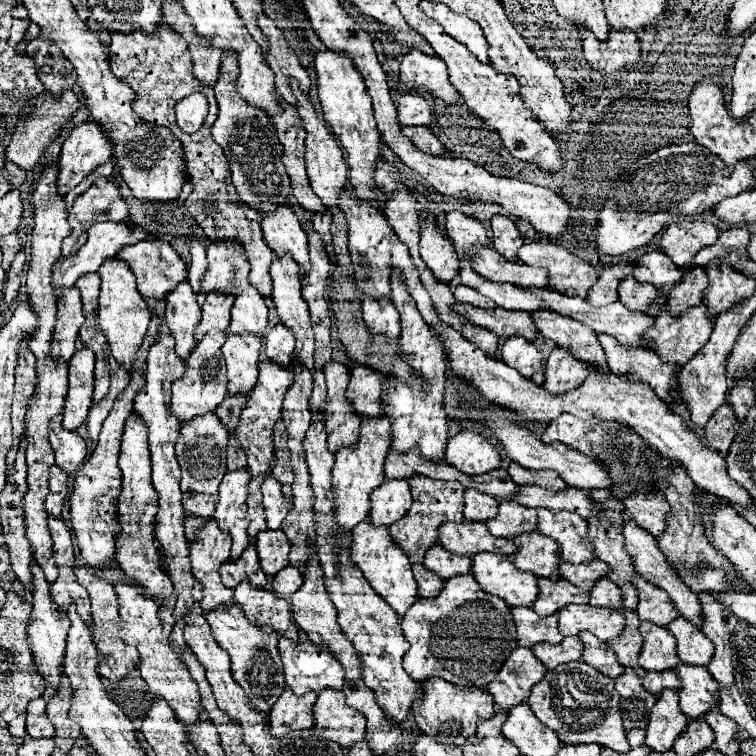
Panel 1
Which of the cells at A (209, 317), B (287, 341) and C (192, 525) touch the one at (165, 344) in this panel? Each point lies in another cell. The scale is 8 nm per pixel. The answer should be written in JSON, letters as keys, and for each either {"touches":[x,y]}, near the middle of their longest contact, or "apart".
{"A":"apart","B":"apart","C":{"touches":[183,529]}}

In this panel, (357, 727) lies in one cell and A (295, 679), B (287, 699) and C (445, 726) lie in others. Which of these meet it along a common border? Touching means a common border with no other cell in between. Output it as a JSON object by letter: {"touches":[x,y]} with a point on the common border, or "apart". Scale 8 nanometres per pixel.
{"A":{"touches":[329,688]},"B":{"touches":[312,711]},"C":"apart"}

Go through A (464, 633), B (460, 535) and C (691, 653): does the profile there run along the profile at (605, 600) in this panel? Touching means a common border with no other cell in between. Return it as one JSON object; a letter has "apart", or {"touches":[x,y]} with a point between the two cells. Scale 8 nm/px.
{"A":"apart","B":"apart","C":"apart"}

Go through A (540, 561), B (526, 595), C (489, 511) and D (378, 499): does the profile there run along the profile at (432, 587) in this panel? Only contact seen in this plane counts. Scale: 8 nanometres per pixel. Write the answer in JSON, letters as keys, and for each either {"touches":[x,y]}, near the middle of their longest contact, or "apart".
{"A":"apart","B":"apart","C":"apart","D":"apart"}

